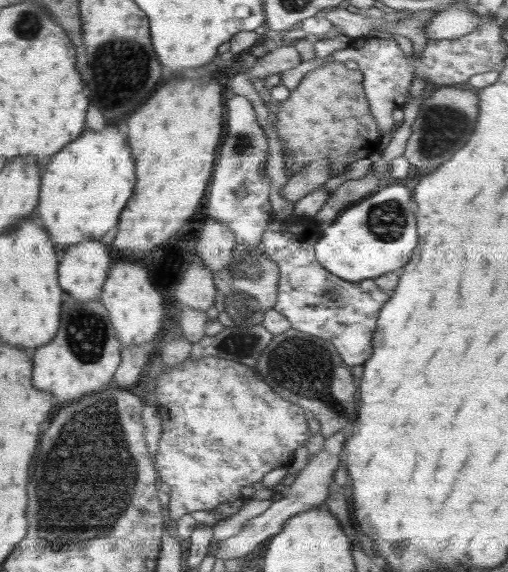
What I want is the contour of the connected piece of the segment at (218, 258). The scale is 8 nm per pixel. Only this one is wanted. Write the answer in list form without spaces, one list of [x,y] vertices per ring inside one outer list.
[[[208,217],[197,240],[197,255],[213,273],[228,266],[237,245],[234,231],[220,220]]]

